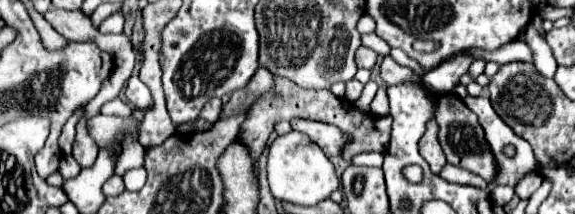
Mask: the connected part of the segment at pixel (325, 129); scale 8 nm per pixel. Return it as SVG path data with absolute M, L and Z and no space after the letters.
M292 119L290 123L292 123L292 129L306 133L316 145L320 145L320 149L324 149L328 157L340 155L342 145L346 143L346 137L334 125L324 125L324 123L308 121L308 119Z

